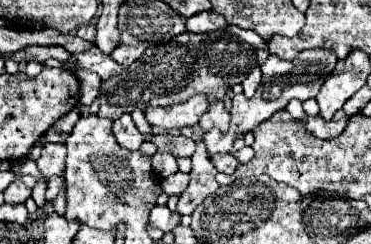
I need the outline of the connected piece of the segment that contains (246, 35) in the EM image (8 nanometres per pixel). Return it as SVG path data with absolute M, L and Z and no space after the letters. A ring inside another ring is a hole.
M227 27L229 33L235 33L237 37L241 37L245 43L249 43L253 49L267 49L267 43L255 31L245 31L239 27Z

